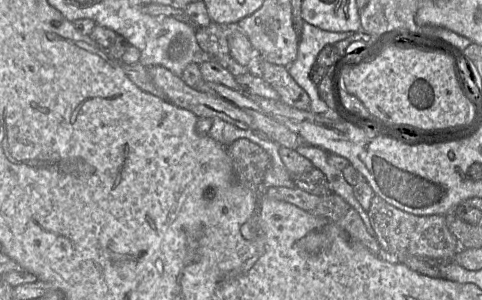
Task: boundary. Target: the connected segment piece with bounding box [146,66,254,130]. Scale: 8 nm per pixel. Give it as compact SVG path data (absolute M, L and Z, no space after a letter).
M162 66L146 68L154 84L172 104L193 112L198 118L219 118L240 129L254 130L252 117L232 103L189 87L180 76Z

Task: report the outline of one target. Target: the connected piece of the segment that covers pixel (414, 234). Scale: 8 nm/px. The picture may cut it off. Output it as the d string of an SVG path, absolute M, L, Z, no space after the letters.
M375 194L368 216L381 248L396 257L423 256L439 261L450 261L461 248L448 228L445 215L411 214Z

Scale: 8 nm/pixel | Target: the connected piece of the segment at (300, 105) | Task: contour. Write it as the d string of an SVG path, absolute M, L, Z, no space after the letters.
M257 56L257 75L280 96L280 100L300 110L310 110L308 93L290 75L287 66L273 64Z

